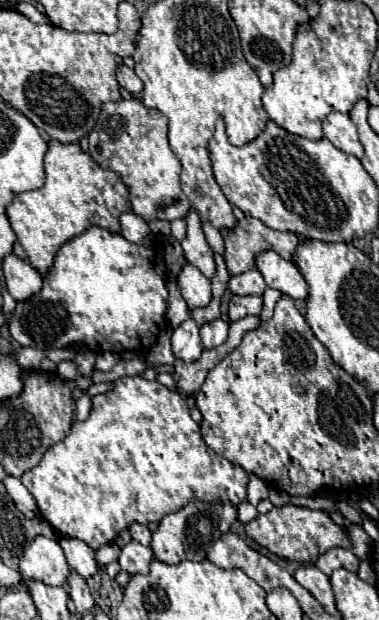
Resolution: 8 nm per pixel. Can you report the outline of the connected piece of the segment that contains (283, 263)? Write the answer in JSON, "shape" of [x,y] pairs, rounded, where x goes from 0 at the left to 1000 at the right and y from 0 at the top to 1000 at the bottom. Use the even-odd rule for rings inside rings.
{"shape":[[[702,403],[675,416],[675,432],[691,439],[702,458],[723,468],[739,468],[744,474],[802,484],[813,477],[813,458],[797,448],[792,435],[776,429],[776,423],[749,419],[723,403]]]}

